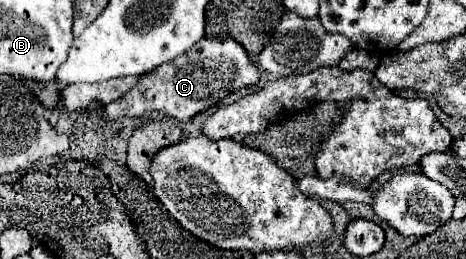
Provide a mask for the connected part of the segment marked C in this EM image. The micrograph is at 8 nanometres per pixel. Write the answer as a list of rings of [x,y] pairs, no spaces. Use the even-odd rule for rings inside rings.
[[[202,39],[200,43],[192,45],[188,53],[176,57],[174,61],[146,73],[140,83],[133,87],[118,101],[104,107],[108,119],[118,119],[124,115],[140,117],[146,111],[162,111],[164,115],[178,111],[178,121],[188,123],[194,115],[206,111],[208,107],[216,105],[220,99],[230,95],[236,89],[252,87],[260,81],[258,67],[250,61],[244,47],[234,41],[218,41],[218,39]]]

